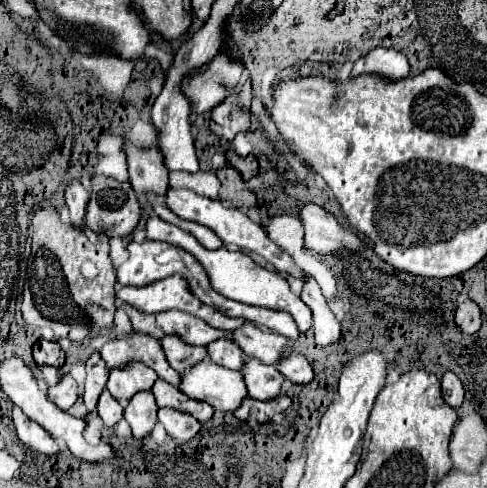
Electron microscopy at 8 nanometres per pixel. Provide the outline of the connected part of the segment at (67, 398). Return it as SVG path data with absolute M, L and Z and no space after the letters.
M63 374L55 386L49 386L49 398L61 410L69 410L77 400L77 384L69 374Z

